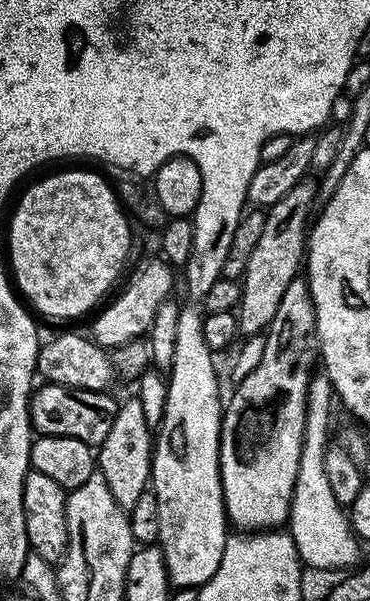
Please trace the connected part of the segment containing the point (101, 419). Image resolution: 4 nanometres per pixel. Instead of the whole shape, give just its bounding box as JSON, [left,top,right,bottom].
[28,385,118,448]

